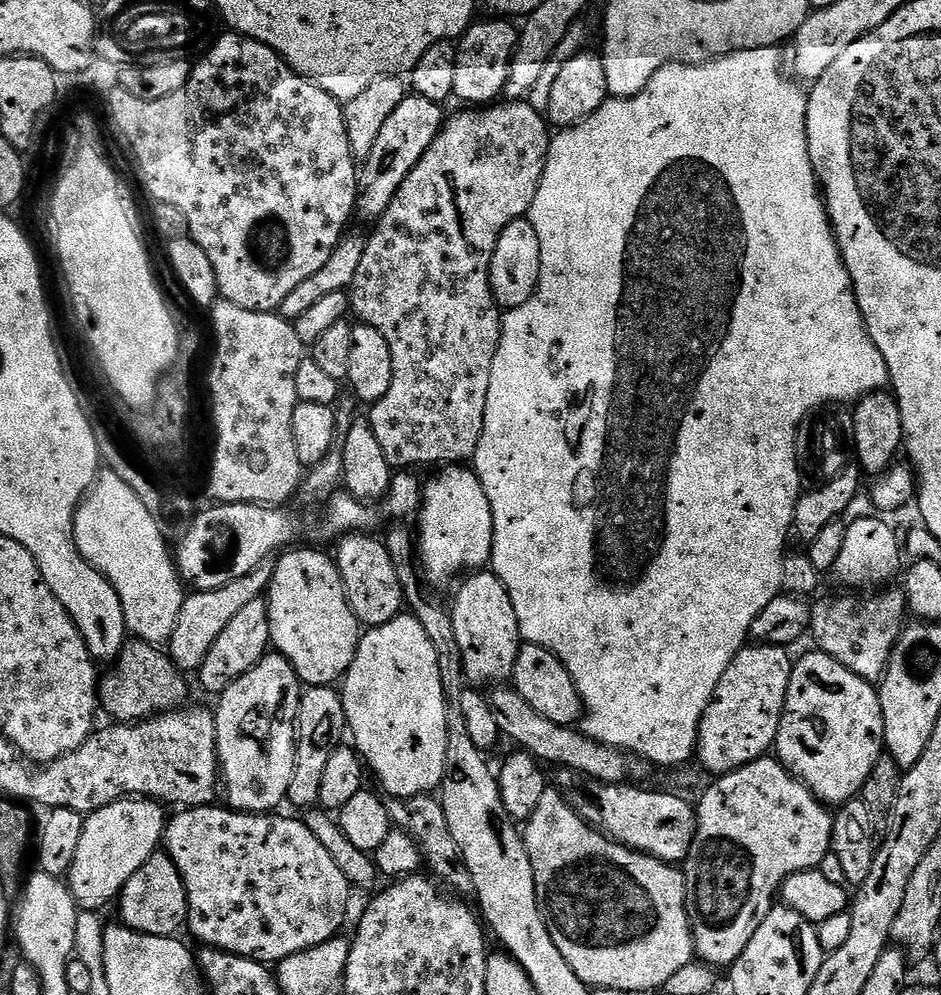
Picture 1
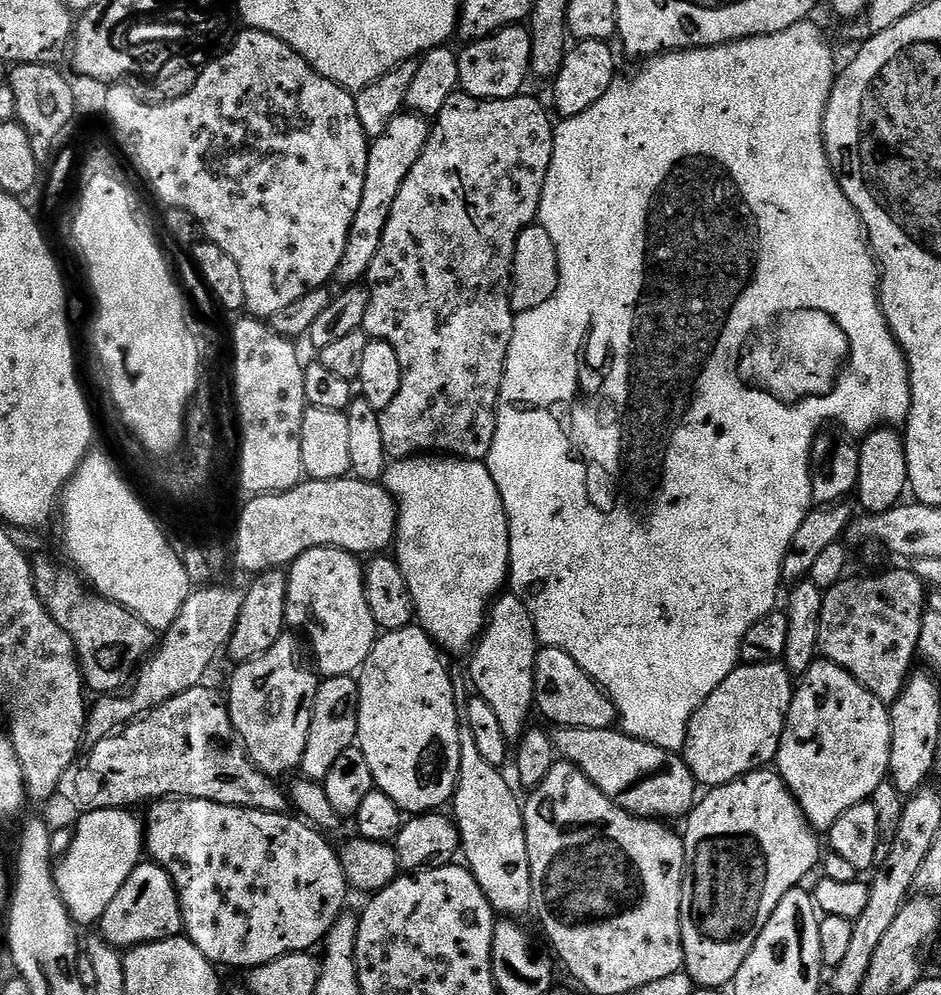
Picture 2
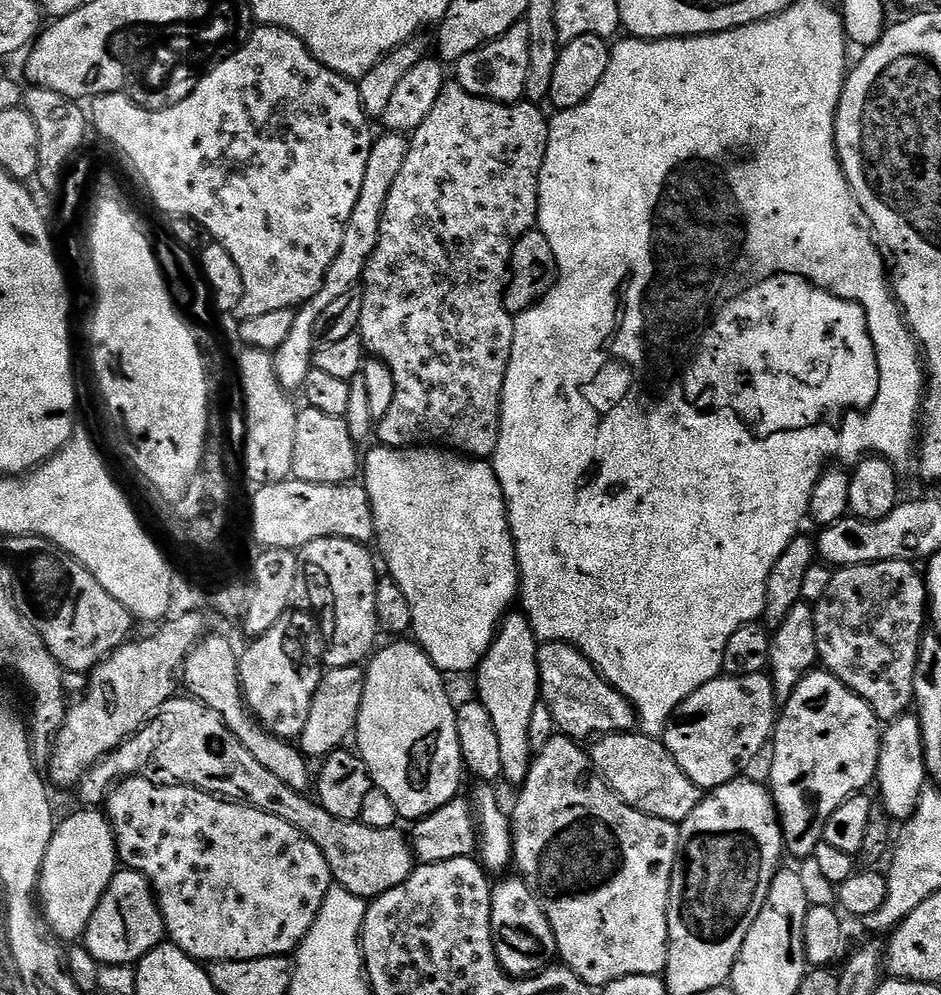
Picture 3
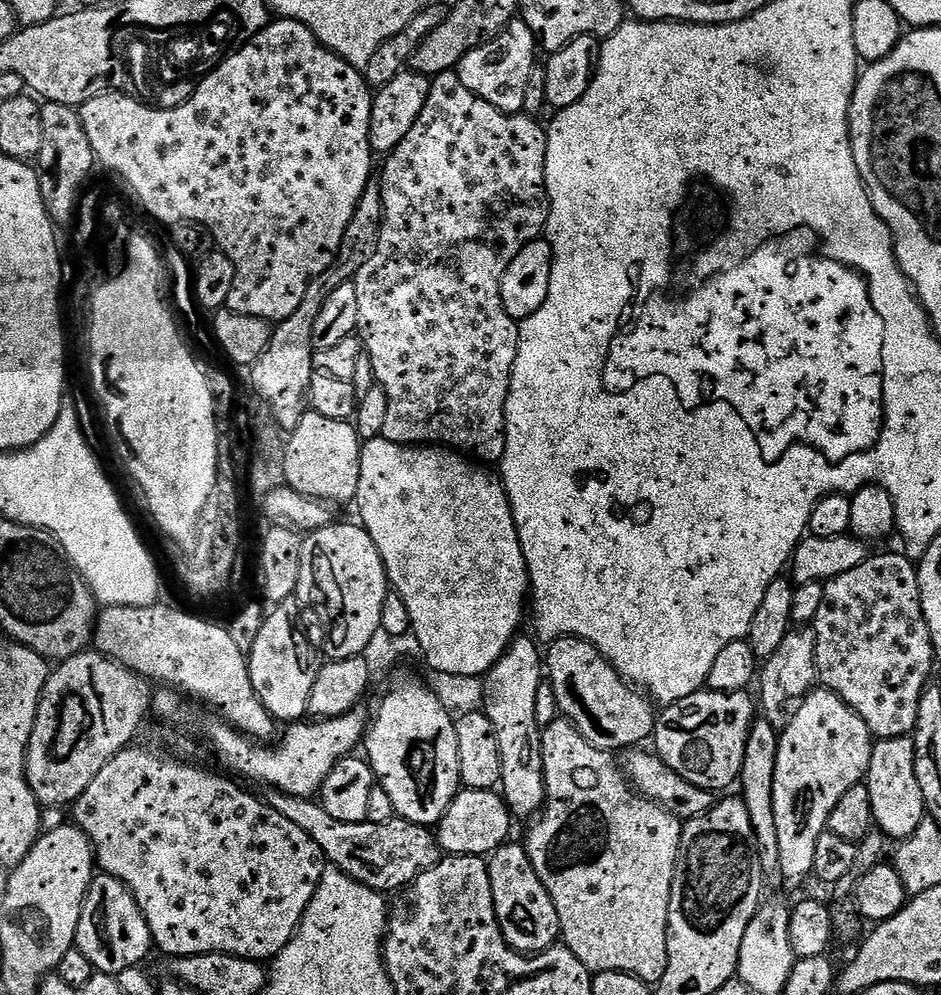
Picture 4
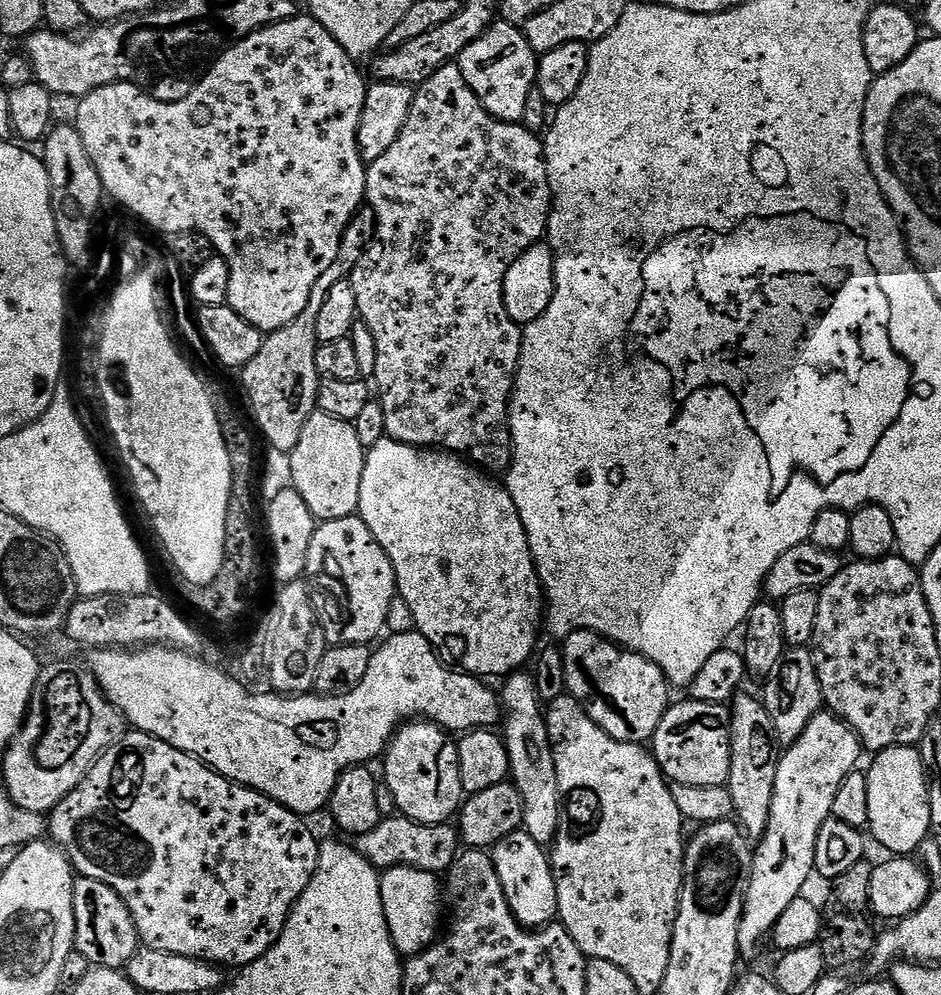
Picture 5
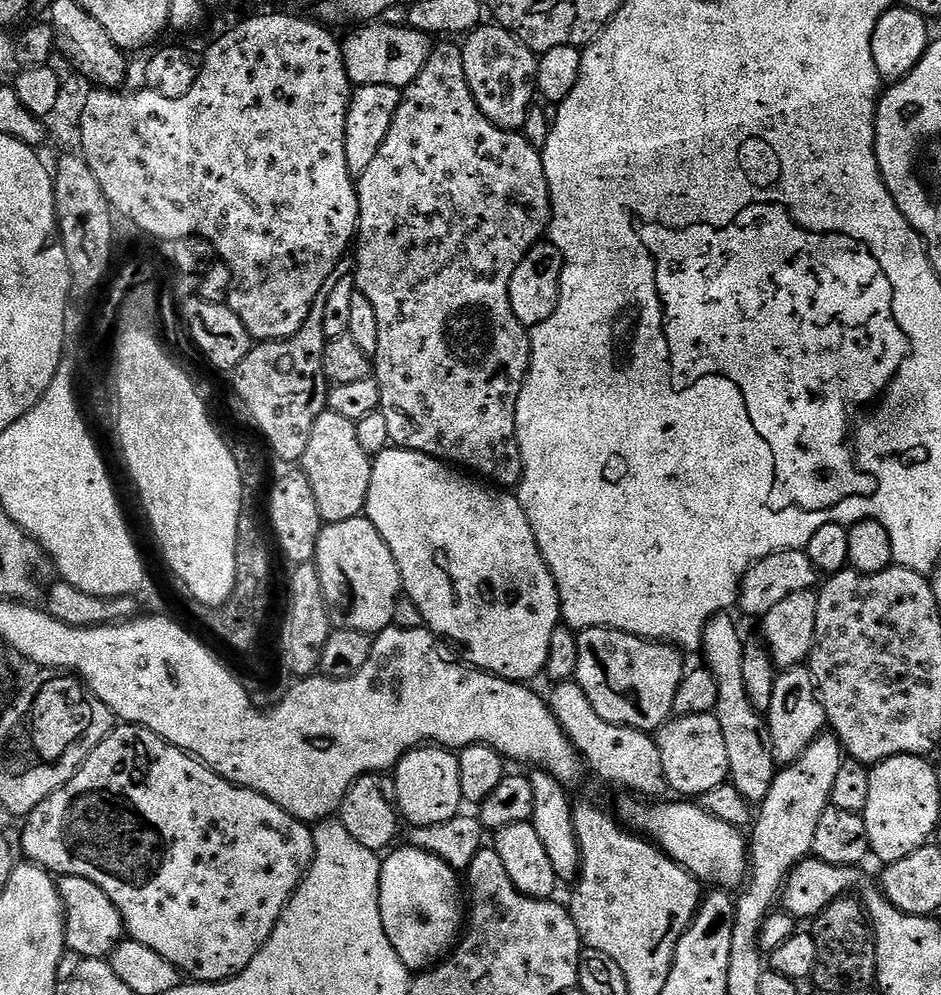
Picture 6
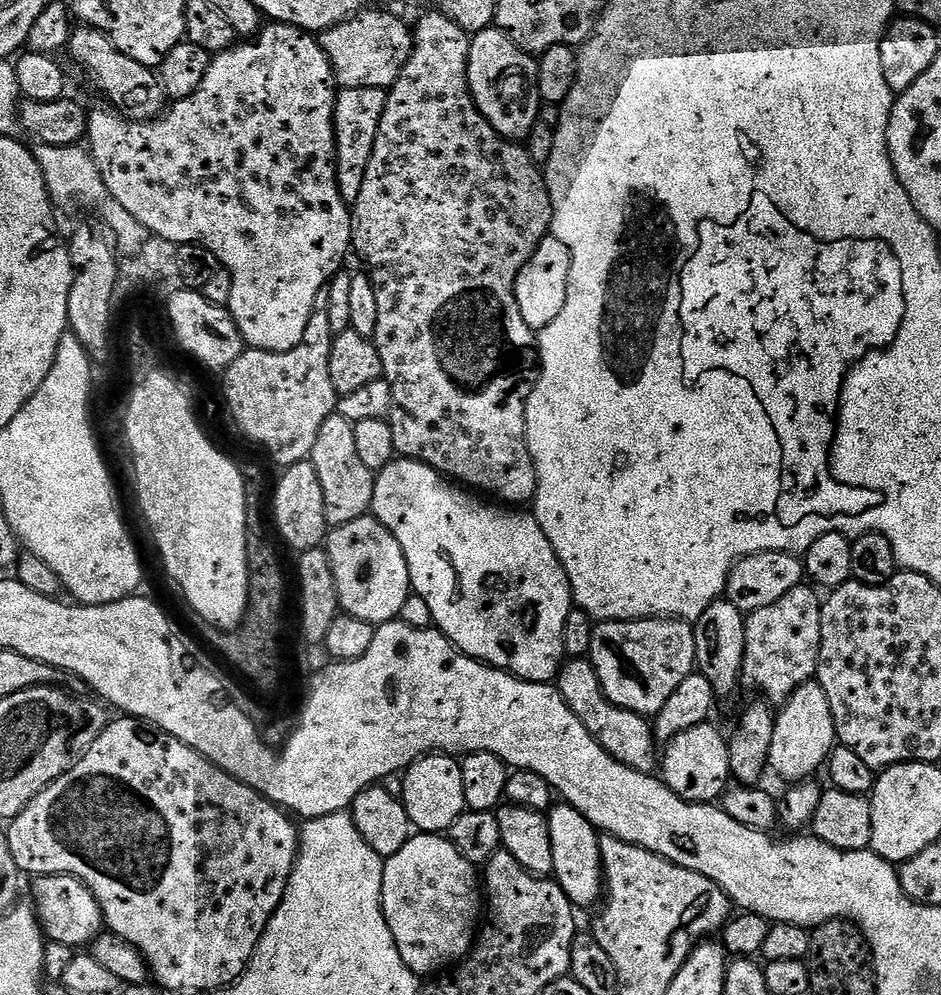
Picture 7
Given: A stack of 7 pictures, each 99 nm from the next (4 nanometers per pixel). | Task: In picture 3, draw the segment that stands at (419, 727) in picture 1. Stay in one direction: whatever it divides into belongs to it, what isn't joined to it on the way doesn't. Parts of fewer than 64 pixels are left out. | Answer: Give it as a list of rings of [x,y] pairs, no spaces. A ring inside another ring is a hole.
[[[396,638],[388,643],[392,644],[386,645],[381,652],[379,649],[364,668],[362,706],[358,710],[354,748],[364,759],[374,787],[394,802],[394,810],[398,810],[400,820],[415,822],[434,814],[434,810],[446,806],[446,802],[457,799],[460,772],[465,771],[458,742],[457,705],[452,704],[448,697],[448,688],[444,685],[445,673],[434,666],[419,644],[408,638]]]

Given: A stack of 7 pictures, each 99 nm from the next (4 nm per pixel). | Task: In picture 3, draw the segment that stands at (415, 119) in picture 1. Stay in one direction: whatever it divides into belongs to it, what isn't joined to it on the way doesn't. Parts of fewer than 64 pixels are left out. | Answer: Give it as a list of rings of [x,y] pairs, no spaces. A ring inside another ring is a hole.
[[[399,132],[383,135],[377,135],[373,139],[370,159],[366,162],[366,174],[362,181],[362,194],[358,194],[358,202],[354,202],[354,214],[350,214],[350,222],[346,222],[346,234],[342,234],[338,258],[330,262],[330,270],[326,270],[320,291],[295,309],[294,326],[290,326],[290,334],[286,334],[286,340],[276,348],[272,357],[278,382],[289,394],[299,393],[303,389],[306,374],[313,368],[312,349],[316,347],[314,322],[318,322],[318,314],[322,314],[322,310],[326,310],[326,306],[330,306],[334,298],[353,291],[363,281],[366,266],[378,246],[386,198],[390,194],[390,186],[394,186],[394,178],[398,178],[402,162],[405,161],[409,142],[409,137]]]

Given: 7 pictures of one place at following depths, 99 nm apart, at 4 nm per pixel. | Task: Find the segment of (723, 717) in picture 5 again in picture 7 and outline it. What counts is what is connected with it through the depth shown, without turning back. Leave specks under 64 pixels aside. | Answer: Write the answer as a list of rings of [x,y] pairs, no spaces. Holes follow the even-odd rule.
[[[705,722],[688,730],[682,730],[672,740],[667,741],[662,748],[662,768],[663,764],[664,783],[670,790],[674,790],[674,794],[695,804],[719,801],[730,784],[728,740],[712,725],[712,722]]]

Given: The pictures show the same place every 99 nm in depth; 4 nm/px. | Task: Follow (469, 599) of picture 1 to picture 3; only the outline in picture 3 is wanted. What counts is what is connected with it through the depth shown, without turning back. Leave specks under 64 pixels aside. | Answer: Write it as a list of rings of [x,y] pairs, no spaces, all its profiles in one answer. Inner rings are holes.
[[[512,610],[500,621],[499,629],[490,650],[482,658],[480,667],[474,673],[476,692],[480,703],[486,706],[498,733],[498,751],[502,757],[503,779],[513,786],[524,783],[534,759],[528,727],[534,706],[541,703],[540,675],[538,674],[538,650],[534,630],[523,611]]]

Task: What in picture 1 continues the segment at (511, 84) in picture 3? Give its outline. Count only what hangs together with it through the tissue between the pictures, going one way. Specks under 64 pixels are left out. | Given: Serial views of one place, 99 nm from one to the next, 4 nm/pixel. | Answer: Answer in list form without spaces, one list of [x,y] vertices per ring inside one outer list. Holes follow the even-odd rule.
[[[495,18],[496,20],[484,20],[473,23],[463,36],[459,37],[456,44],[456,65],[454,66],[454,90],[453,97],[458,101],[465,100],[468,106],[488,106],[499,101],[504,96],[504,87],[510,78],[510,66],[516,53],[516,41],[518,28],[511,19]]]

